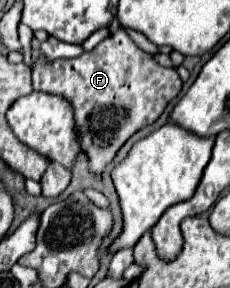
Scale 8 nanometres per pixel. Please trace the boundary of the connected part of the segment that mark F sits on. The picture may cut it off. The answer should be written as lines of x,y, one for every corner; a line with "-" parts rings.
122,28
78,58
48,60
40,54
32,66
32,82
34,90
60,94
72,104
82,150
88,154
90,170
96,174
104,170
134,132
152,124
182,88
176,68
164,68
154,62

